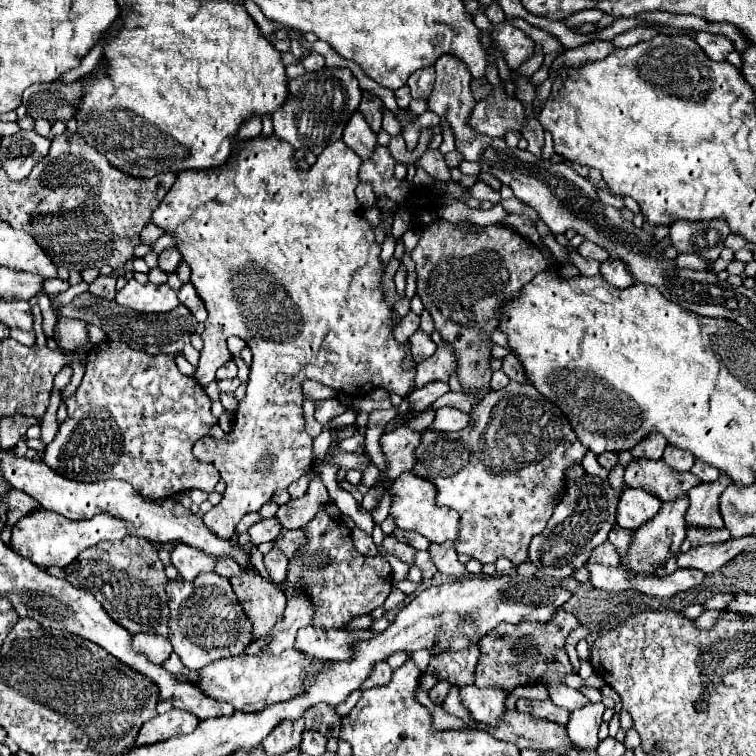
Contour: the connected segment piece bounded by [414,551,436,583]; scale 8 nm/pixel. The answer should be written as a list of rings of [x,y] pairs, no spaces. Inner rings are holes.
[[[418,551],[416,553],[416,563],[414,563],[420,571],[422,571],[422,581],[426,583],[428,579],[432,579],[434,577],[434,573],[436,573],[436,567],[434,567],[434,563],[432,563],[432,559],[430,559],[430,553],[428,551]]]

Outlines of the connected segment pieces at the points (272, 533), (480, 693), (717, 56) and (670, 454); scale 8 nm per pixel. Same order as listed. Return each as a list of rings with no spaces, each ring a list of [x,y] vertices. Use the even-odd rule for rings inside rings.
[[[276,517],[262,519],[260,523],[254,523],[254,525],[248,529],[254,545],[264,543],[264,541],[276,541],[276,537],[280,535],[280,531],[282,531],[282,525],[280,525],[280,521],[276,521]]]
[[[468,685],[468,687],[460,687],[460,695],[462,695],[462,703],[468,707],[472,717],[476,717],[476,721],[480,723],[500,725],[500,717],[508,713],[506,707],[508,693],[502,689],[492,689],[492,687],[480,689],[476,685]]]
[[[700,31],[696,35],[696,43],[704,49],[704,53],[714,59],[714,61],[724,61],[728,53],[734,51],[734,43],[726,35],[716,35],[716,33],[706,33]]]
[[[672,445],[666,447],[662,461],[664,461],[668,467],[678,469],[678,471],[682,471],[682,473],[690,471],[692,465],[694,465],[694,457],[692,457],[692,453],[682,451],[682,449],[678,449],[678,447],[672,447]]]

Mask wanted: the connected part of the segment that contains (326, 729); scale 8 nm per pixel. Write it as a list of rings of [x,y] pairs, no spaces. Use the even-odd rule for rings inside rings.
[[[314,705],[304,713],[306,729],[314,729],[324,733],[324,737],[340,739],[340,717],[336,715],[334,707],[328,705]]]

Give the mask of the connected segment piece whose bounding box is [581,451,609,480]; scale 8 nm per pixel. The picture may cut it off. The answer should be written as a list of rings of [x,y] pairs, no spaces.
[[[591,451],[586,453],[581,462],[581,465],[585,472],[589,475],[597,476],[604,480],[608,479],[609,477],[609,471],[599,465],[597,456]]]

